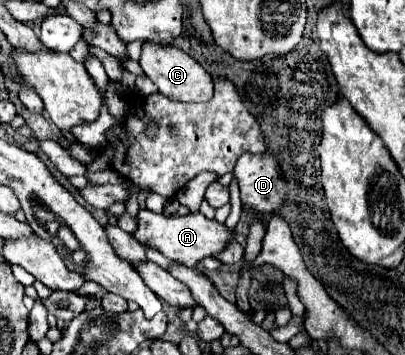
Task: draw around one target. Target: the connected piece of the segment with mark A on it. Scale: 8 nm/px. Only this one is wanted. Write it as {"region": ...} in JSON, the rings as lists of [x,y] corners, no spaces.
{"region":[[[141,209],[137,219],[139,219],[137,229],[133,231],[135,241],[139,241],[145,247],[153,247],[161,251],[165,257],[194,269],[203,257],[223,251],[231,239],[231,233],[225,225],[217,223],[215,219],[203,217],[201,213],[189,213],[185,217],[177,217],[177,215],[157,215],[149,209]]]}

